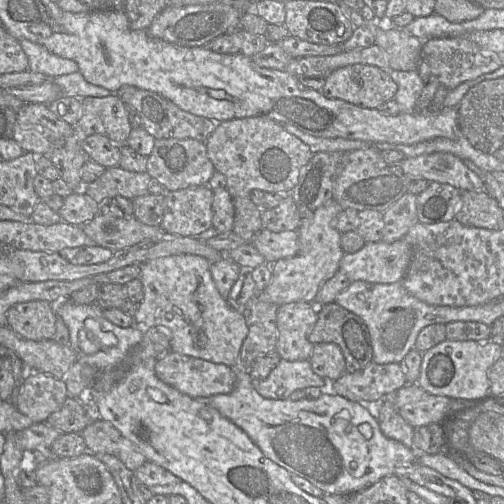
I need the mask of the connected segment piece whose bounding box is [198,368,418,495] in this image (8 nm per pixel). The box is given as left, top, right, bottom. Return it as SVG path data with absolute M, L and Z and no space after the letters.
M233 369L236 383L232 392L198 400L212 406L242 429L267 458L288 472L305 478L324 494L346 495L361 491L386 476L394 475L398 468L417 462L418 455L412 448L387 438L382 433L375 417L375 409L372 407L365 408L358 402L334 394L328 388L317 399L304 398L298 401L267 399L255 389L255 381L248 369Z

